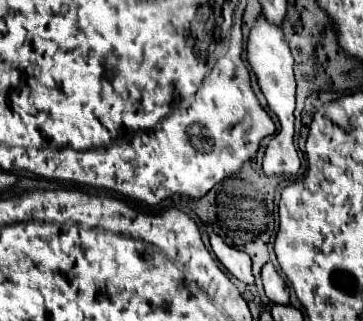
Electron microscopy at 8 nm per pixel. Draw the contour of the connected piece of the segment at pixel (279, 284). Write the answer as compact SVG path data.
M267 262L261 268L261 280L263 280L265 294L273 304L289 304L289 288L287 288L285 280L277 274L277 270L273 268L271 262Z

